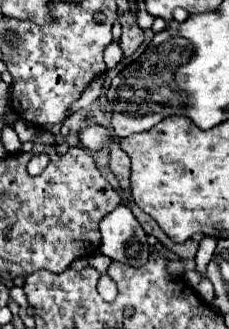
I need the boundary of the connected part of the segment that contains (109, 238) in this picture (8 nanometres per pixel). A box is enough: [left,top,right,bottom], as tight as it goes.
[101,203,149,267]

